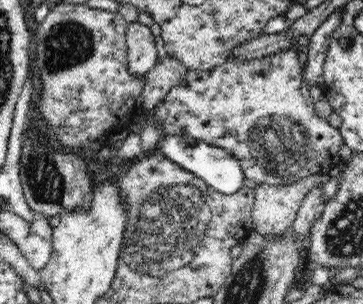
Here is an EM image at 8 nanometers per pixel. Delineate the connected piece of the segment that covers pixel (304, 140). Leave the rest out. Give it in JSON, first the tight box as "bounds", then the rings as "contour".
{"bounds":[160,49,345,186],"contour":[[[298,49],[250,60],[229,58],[212,70],[187,70],[184,80],[171,88],[162,100],[167,115],[160,129],[162,134],[188,135],[232,153],[244,176],[257,184],[286,186],[326,171],[339,160],[340,148],[345,144],[339,129],[316,115],[314,103],[303,77]]]}

